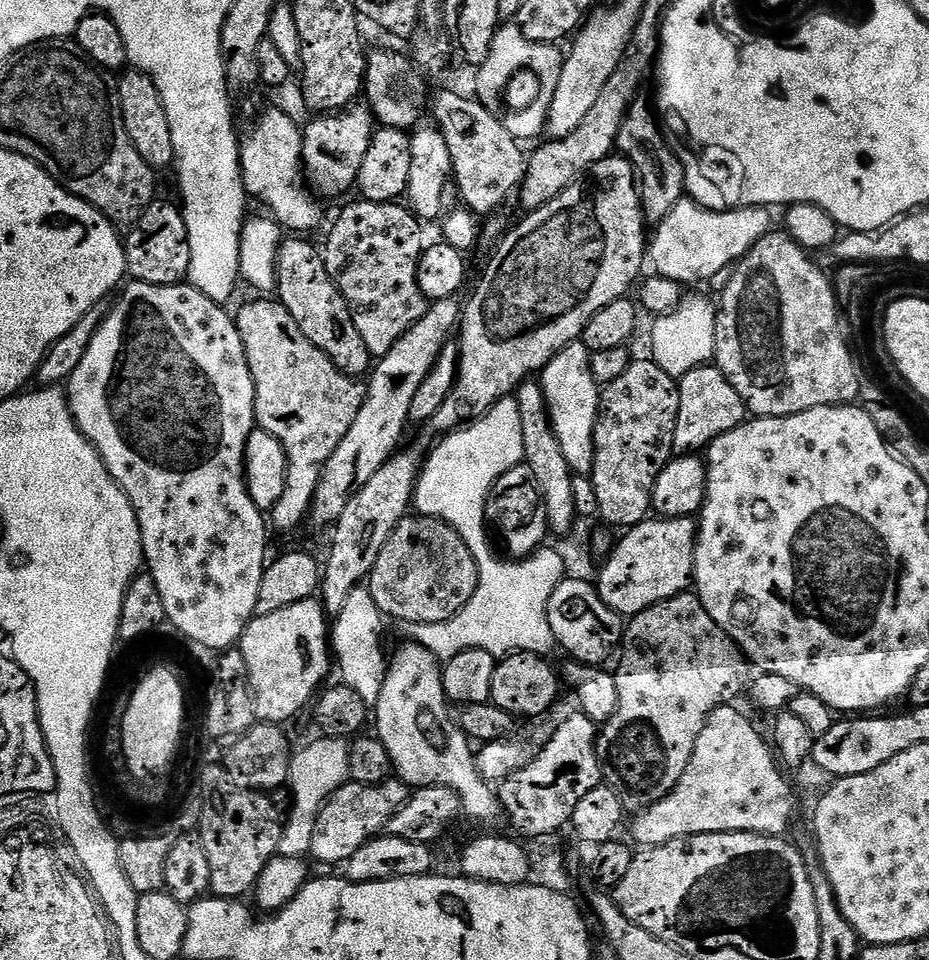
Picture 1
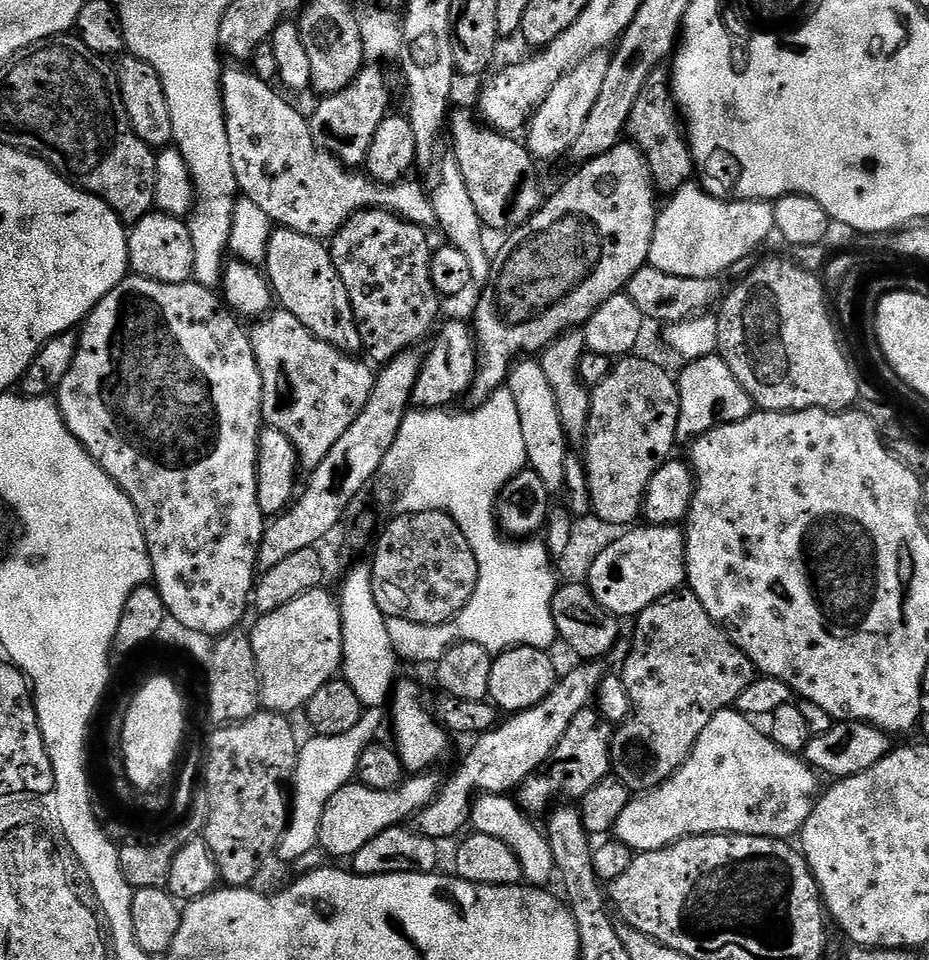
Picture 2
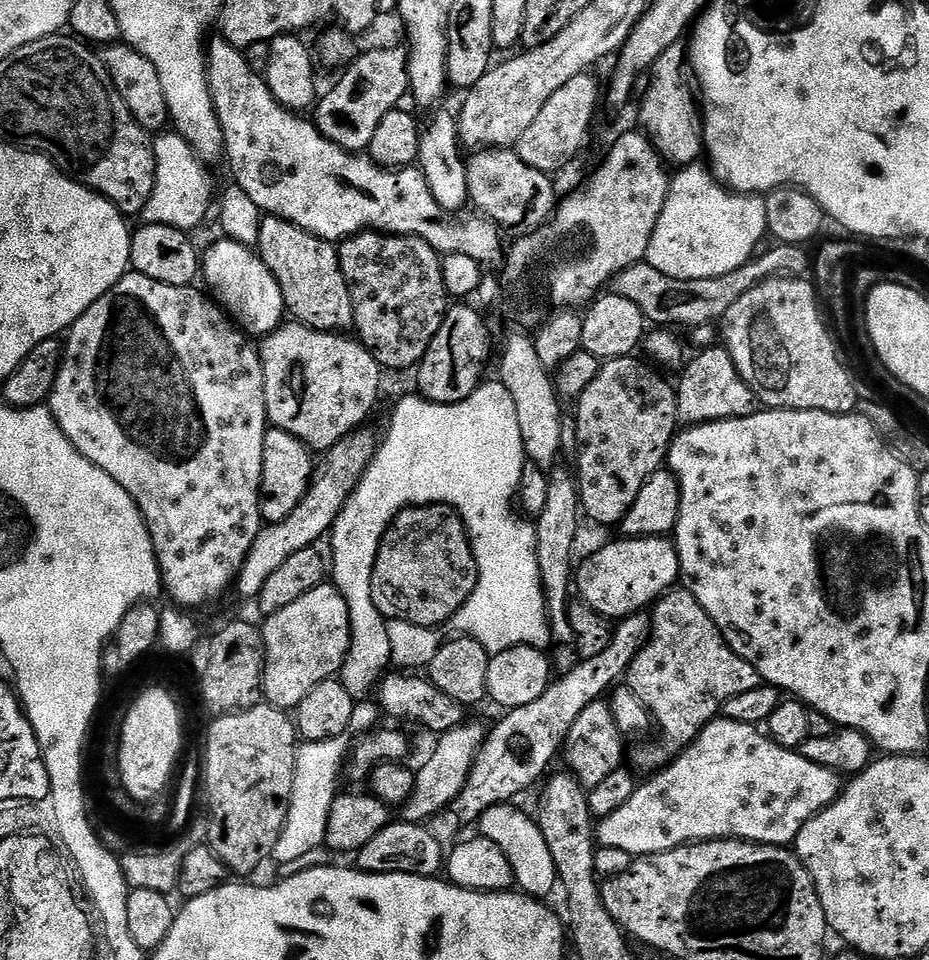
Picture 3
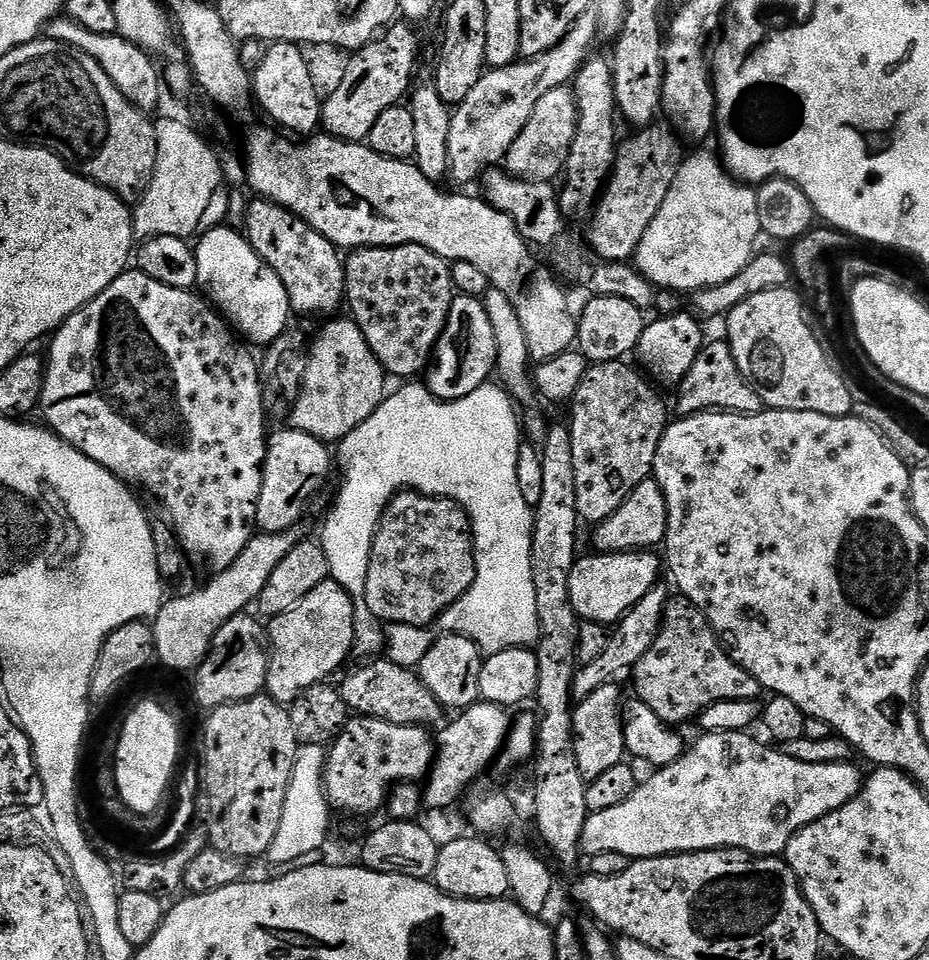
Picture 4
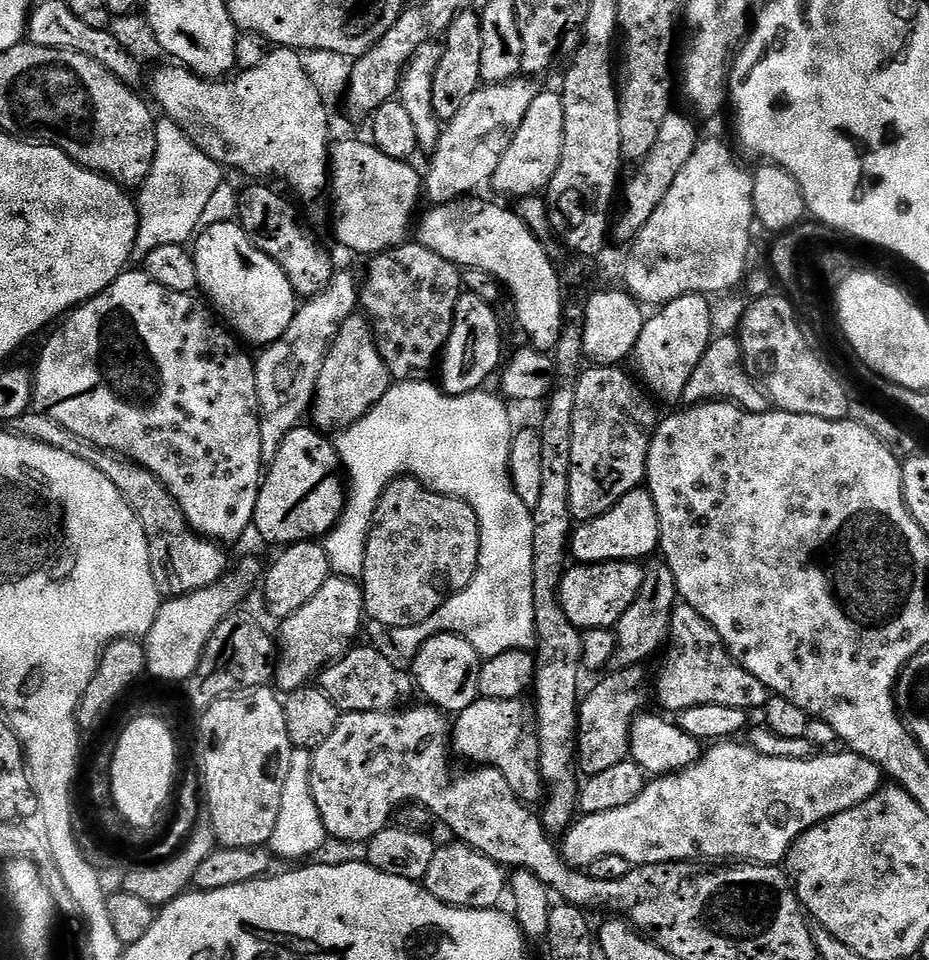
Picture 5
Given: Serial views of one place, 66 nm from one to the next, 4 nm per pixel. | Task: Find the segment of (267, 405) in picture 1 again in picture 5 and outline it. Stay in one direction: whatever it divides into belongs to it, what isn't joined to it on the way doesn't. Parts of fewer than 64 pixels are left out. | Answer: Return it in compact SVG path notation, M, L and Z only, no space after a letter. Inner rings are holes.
M357 314L346 318L328 351L326 362L322 362L316 399L310 409L311 423L325 434L339 434L361 420L390 391L393 383L386 362L382 362L382 354L378 354L372 323L367 316Z

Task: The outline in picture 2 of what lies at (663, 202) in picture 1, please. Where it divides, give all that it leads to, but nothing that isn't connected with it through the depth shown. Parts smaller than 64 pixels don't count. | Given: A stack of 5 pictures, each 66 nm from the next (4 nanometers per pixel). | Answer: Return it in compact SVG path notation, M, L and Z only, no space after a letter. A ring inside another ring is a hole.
M667 67L656 68L654 74L650 74L646 86L642 86L642 94L638 94L634 101L634 110L630 110L626 136L644 155L657 193L671 194L693 179L692 149L688 146L682 127L682 117L672 94Z

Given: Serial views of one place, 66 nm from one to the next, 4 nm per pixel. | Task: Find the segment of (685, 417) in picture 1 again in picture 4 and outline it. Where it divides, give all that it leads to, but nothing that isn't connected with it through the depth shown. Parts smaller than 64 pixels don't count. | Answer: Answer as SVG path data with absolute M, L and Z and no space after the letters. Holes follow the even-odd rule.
M727 340L705 343L698 358L694 358L694 366L690 366L686 378L682 378L675 392L677 413L680 416L715 411L751 414L762 408L760 396L738 370L738 362L734 362L734 354Z

